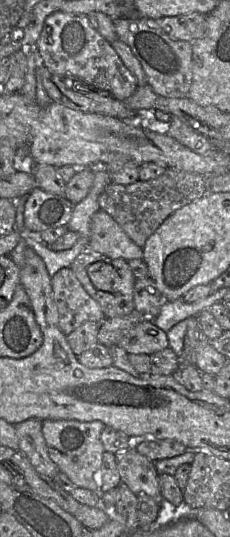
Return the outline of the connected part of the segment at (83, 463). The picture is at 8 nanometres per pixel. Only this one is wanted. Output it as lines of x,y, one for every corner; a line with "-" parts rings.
45,420
42,424
48,455
76,487
98,492
98,475
105,449
100,434
105,425
100,421
82,422
78,420

